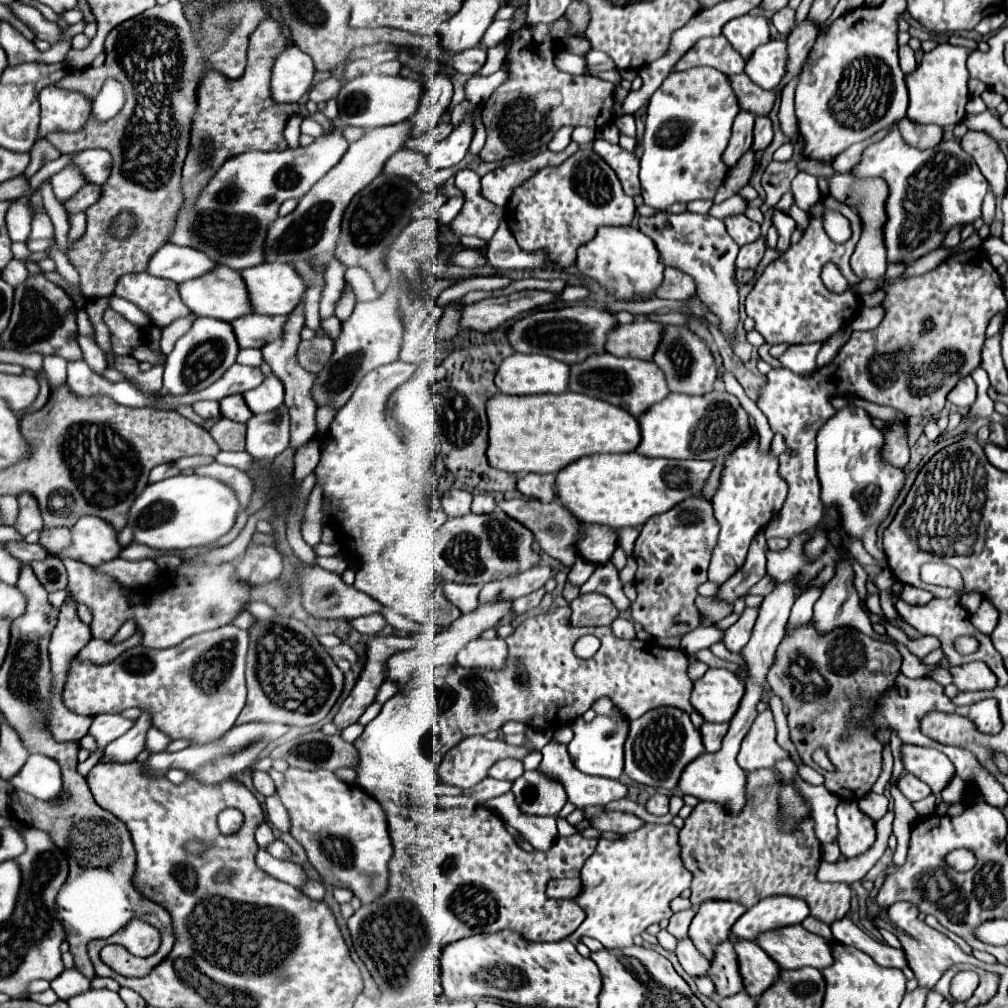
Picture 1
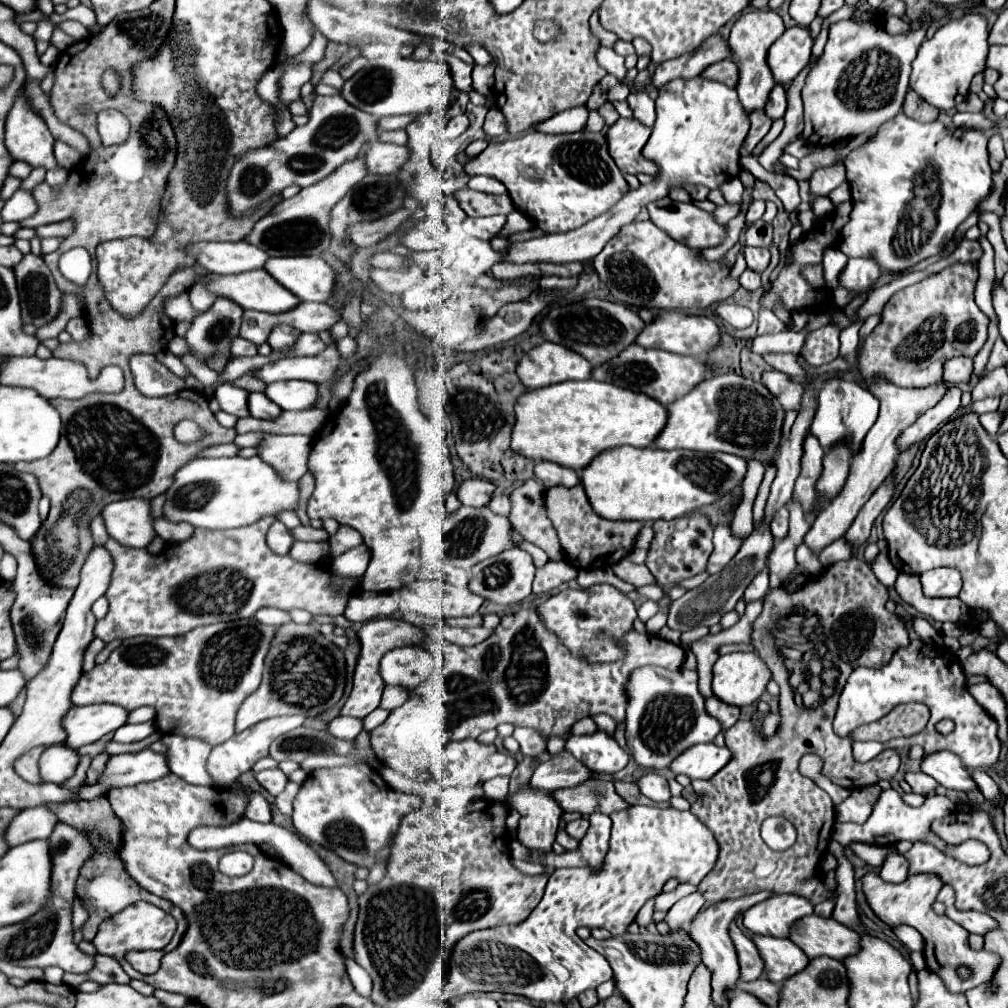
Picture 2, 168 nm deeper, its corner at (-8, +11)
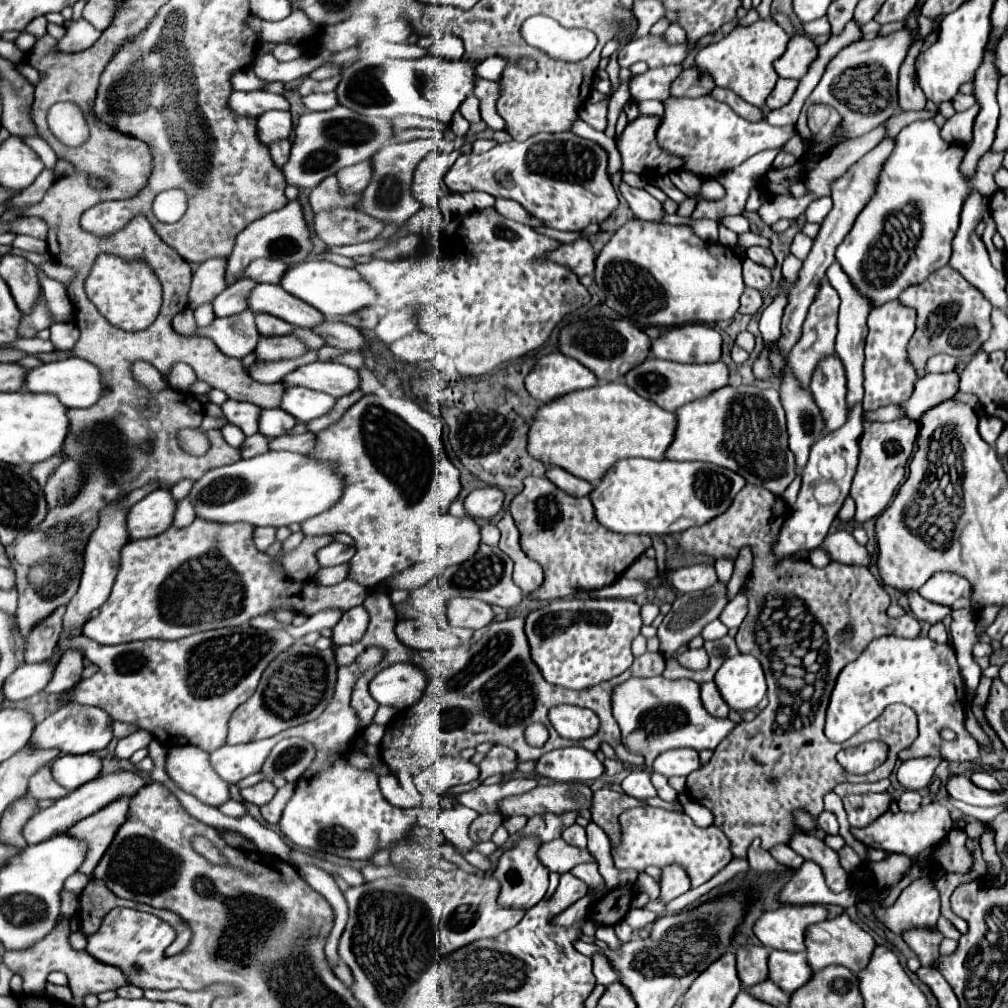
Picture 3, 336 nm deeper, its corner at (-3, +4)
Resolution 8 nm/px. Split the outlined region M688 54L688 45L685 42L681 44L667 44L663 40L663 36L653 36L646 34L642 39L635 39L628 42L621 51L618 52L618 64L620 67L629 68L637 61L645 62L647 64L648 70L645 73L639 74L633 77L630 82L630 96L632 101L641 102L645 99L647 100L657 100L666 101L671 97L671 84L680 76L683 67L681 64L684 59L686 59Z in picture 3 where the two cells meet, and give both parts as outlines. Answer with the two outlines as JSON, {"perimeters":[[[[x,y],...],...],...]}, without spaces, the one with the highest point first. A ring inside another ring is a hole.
{"perimeters":[[[[646,34],[642,39],[635,39],[628,42],[621,51],[618,52],[618,64],[620,67],[629,68],[637,61],[645,62],[649,69],[656,69],[665,65],[681,66],[688,54],[688,45],[667,44],[663,36],[653,36]]],[[[665,65],[656,69],[649,69],[645,73],[633,77],[630,82],[630,96],[632,101],[647,100],[666,101],[671,97],[671,84],[680,76],[683,67]]]]}

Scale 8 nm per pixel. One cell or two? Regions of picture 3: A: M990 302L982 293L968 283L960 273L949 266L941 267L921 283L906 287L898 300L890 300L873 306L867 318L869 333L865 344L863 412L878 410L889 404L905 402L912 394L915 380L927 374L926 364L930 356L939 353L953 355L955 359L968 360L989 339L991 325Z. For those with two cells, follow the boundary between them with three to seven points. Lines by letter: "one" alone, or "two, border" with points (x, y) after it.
A: two, border (896, 300), (911, 307), (915, 313), (915, 328), (905, 349), (906, 359), (917, 378)

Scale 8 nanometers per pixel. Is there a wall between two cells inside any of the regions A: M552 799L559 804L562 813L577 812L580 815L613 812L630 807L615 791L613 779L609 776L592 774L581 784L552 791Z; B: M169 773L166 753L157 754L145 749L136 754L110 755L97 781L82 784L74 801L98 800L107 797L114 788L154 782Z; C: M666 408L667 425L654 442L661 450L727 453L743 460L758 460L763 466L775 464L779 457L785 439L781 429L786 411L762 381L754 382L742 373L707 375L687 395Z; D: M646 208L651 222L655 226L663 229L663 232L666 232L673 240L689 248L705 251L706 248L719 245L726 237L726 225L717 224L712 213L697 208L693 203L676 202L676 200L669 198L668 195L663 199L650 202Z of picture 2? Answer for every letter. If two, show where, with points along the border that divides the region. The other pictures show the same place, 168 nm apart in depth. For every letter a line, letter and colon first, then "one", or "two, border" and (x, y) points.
A: one
B: one
C: one
D: one

